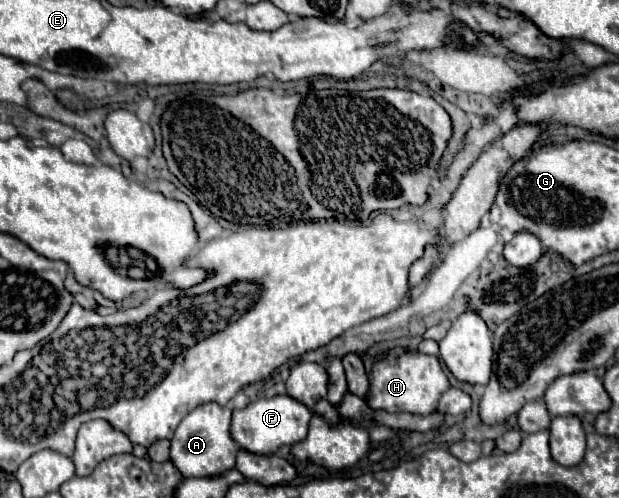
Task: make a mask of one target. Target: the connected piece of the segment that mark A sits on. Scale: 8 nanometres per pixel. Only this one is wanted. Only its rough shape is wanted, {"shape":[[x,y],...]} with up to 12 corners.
{"shape":[[198,406],[178,424],[170,460],[184,478],[234,468],[228,408]]}

